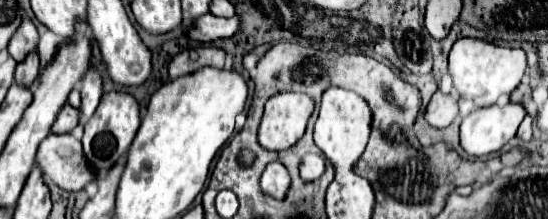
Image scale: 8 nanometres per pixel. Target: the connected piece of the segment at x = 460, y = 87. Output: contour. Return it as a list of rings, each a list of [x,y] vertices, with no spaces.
[[[461,37],[455,41],[449,53],[449,73],[453,79],[455,95],[459,99],[473,99],[475,107],[487,107],[493,103],[507,105],[511,91],[521,83],[527,69],[525,51],[519,47],[501,47],[485,39]]]

